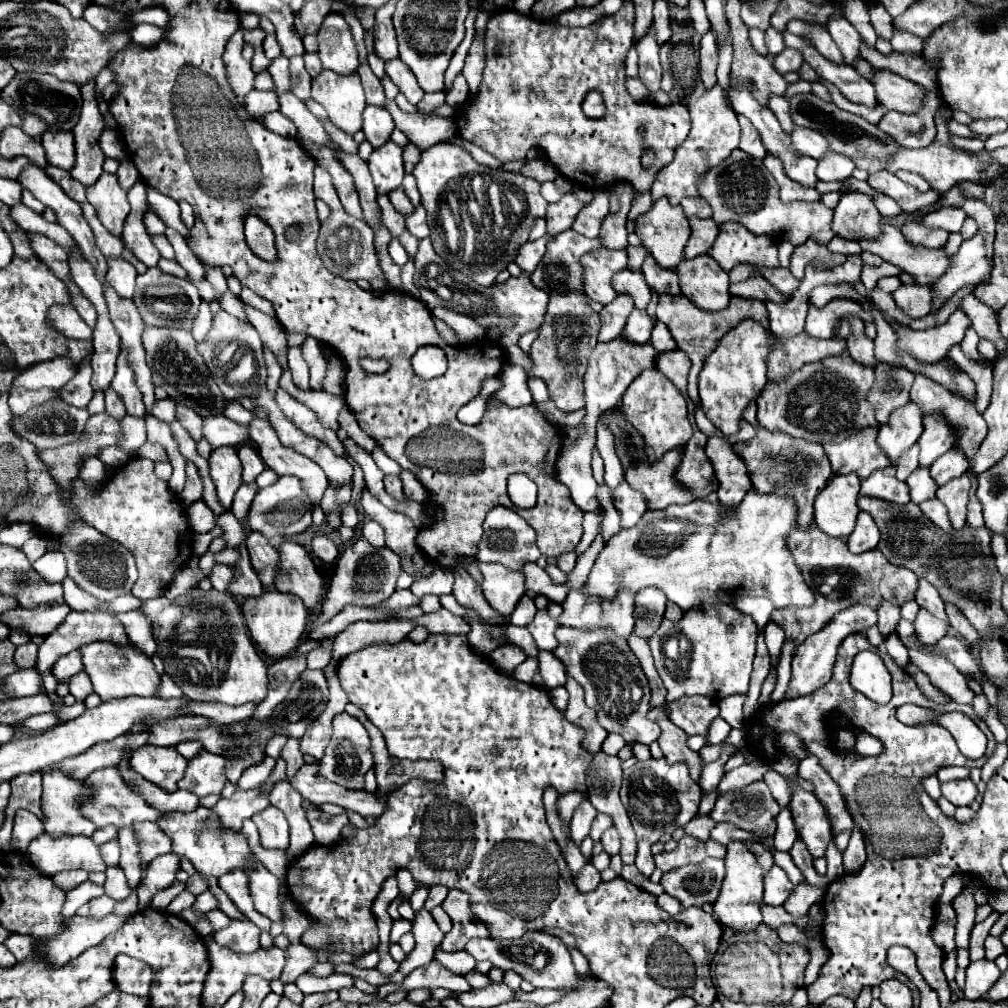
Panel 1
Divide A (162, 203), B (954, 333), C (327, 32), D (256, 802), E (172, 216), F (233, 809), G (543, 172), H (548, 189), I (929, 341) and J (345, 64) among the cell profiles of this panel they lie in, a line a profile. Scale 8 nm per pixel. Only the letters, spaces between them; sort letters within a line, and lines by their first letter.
A E
B I
C J
D F
G
H

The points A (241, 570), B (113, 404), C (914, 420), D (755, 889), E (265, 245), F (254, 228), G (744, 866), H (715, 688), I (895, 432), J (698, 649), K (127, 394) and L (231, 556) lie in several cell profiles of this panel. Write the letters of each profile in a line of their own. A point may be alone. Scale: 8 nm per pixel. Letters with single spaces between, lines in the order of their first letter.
A
B
C I
D G
E F
H J
K
L

